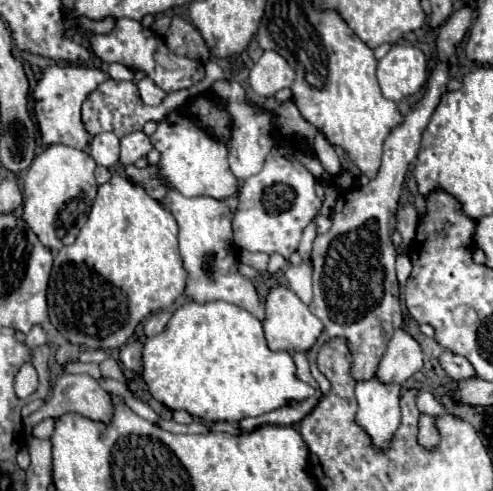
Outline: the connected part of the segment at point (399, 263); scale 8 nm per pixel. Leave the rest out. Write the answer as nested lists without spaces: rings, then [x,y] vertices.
[[[398,255],[398,259],[396,259],[396,273],[398,273],[400,285],[406,285],[408,277],[410,277],[410,271],[412,271],[410,259],[406,255]]]

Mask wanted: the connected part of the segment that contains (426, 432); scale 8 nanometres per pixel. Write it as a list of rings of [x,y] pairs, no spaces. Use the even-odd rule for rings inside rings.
[[[422,415],[420,417],[418,441],[426,449],[434,449],[438,445],[438,433],[436,433],[436,427],[434,427],[434,417],[430,417],[430,415]]]

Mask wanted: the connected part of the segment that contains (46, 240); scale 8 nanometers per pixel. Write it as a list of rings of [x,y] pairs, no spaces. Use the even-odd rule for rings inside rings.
[[[60,143],[46,147],[32,161],[24,177],[22,219],[36,233],[44,247],[58,251],[76,241],[82,225],[88,219],[98,189],[94,167],[96,161],[92,161],[86,151],[78,151]]]

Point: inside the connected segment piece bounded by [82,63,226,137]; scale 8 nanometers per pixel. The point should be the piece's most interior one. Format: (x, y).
(115, 106)

